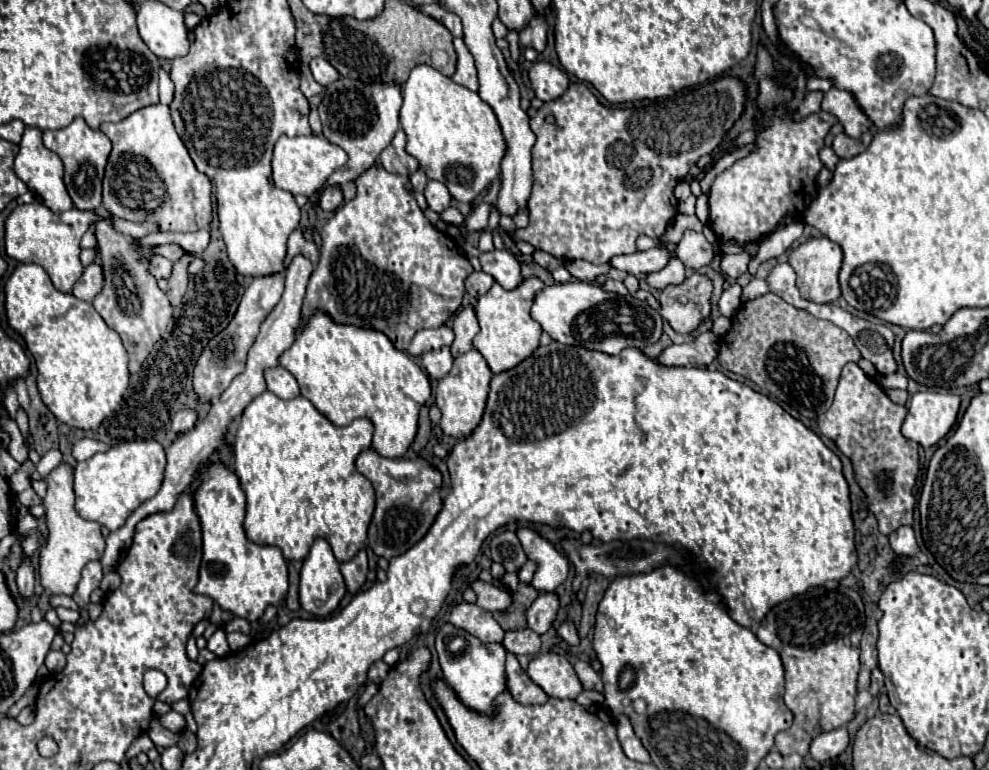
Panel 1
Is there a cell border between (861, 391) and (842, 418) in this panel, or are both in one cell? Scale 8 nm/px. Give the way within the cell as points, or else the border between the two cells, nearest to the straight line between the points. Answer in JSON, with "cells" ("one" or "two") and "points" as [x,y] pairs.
{"cells":"one","points":[[844,400]]}

